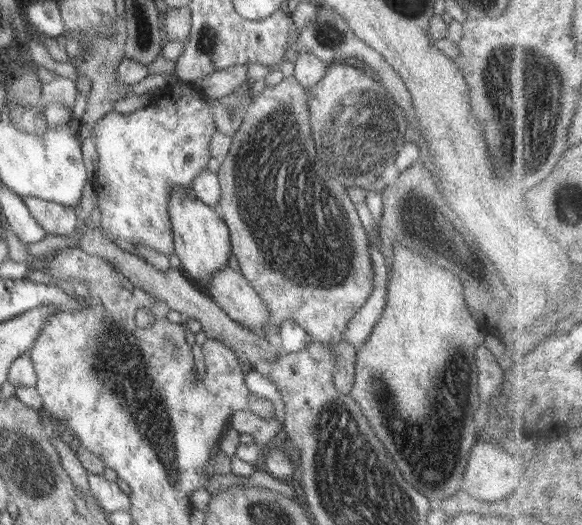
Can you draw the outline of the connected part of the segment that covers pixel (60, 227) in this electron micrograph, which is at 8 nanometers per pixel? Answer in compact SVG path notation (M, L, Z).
M24 197L23 203L46 233L68 236L78 227L79 217L75 207L62 206L34 197Z

